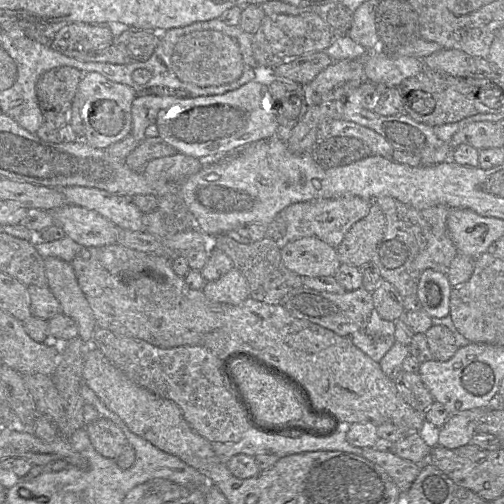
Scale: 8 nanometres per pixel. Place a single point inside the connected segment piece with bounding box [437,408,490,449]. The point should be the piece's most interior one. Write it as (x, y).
(459, 429)

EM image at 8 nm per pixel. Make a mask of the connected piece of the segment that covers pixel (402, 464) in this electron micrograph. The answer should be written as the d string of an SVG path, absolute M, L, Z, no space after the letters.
M374 447L362 449L363 457L380 466L393 480L399 491L405 495L421 470L421 464L403 459L389 451L379 451Z

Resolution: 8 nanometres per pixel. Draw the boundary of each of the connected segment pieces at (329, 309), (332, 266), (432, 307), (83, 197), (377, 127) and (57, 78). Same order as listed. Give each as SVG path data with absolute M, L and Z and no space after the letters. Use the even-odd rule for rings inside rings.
M301 286L291 290L281 304L296 318L318 324L341 337L350 338L357 348L377 363L396 342L395 321L385 320L378 314L372 294L363 287L344 293L330 293Z
M316 237L281 244L285 267L301 277L334 276L341 265L336 249Z
M426 269L419 278L416 297L421 302L422 309L431 318L443 318L450 312L452 288L445 274Z
M66 186L61 191L69 204L94 210L120 229L145 231L144 213L134 204L131 196L84 186Z
M345 100L341 119L373 129L383 136L394 149L419 157L422 165L434 165L451 160L451 151L453 149L451 145L442 141L434 132L433 127L417 122L405 113L382 116Z
M60 66L47 70L38 78L35 92L44 122L36 135L46 141L59 142L58 129L70 122L74 97L83 72Z

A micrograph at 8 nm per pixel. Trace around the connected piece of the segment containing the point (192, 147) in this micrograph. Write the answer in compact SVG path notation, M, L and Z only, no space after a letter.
M264 75L223 94L191 98L139 94L132 102L130 133L139 142L166 143L202 163L213 163L238 147L276 136L281 129L276 107Z

